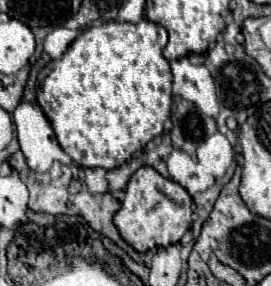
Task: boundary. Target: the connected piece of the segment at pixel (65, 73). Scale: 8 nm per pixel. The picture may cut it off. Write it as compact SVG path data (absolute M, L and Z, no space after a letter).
M141 18L141 22L131 24L131 22L107 22L103 26L91 26L89 30L81 32L73 44L67 48L67 52L59 58L59 60L51 60L37 76L37 104L41 106L41 110L45 112L45 116L49 118L55 138L59 142L59 146L83 168L105 168L111 170L115 168L115 164L123 164L127 162L135 152L143 150L145 144L149 140L153 140L155 136L161 136L165 130L165 122L169 120L169 112L171 112L171 66L169 62L163 58L163 48L167 44L167 30L155 22L149 22L147 18Z

